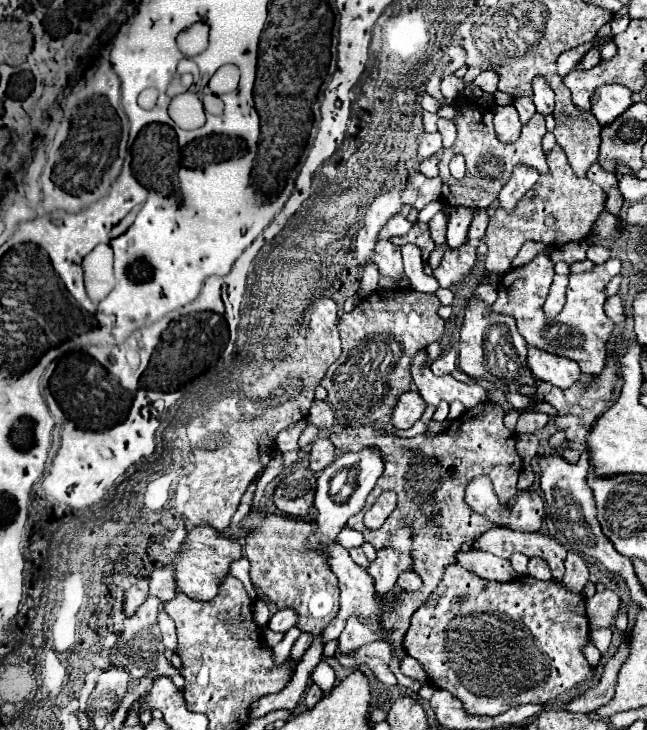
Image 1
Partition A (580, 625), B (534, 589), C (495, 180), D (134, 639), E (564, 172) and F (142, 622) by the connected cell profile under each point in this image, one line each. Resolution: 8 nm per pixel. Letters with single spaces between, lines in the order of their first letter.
A B
C
D F
E

